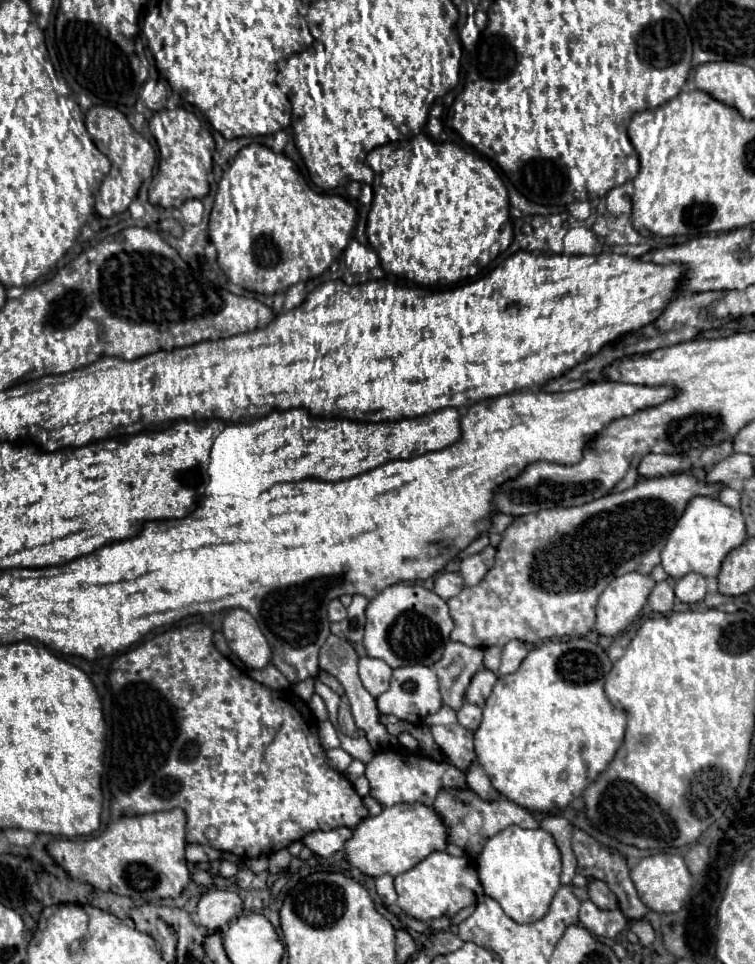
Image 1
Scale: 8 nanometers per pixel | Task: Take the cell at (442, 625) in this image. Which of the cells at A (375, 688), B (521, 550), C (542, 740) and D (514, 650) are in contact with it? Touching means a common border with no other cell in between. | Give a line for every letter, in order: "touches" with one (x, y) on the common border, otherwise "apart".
A: touches (379, 658)
B: touches (451, 618)
C: apart
D: apart

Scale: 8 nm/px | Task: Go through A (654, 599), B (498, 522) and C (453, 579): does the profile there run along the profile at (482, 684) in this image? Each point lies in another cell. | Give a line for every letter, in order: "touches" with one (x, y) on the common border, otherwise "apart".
A: apart
B: apart
C: apart

